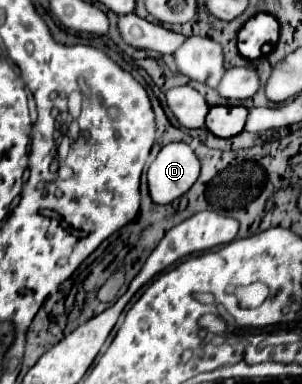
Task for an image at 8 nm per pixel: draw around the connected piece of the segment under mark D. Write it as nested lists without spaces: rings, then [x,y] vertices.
[[[187,143],[165,145],[149,167],[149,193],[159,205],[181,197],[199,177],[199,159]]]

